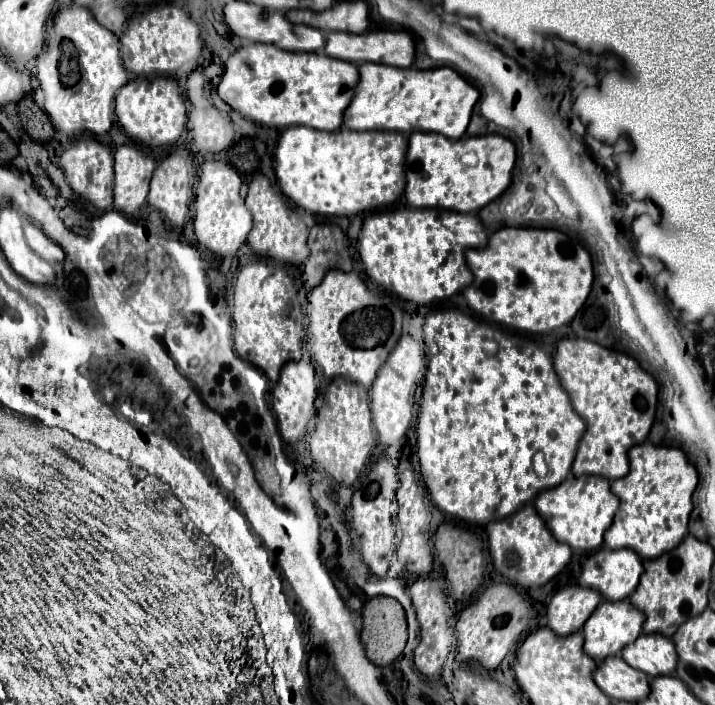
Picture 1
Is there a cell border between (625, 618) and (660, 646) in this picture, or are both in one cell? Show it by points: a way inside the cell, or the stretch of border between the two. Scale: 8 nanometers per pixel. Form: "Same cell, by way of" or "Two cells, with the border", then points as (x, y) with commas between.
Two cells, with the border (619, 655), (622, 652), (622, 649), (626, 647), (626, 645), (632, 644), (641, 634), (643, 634)

